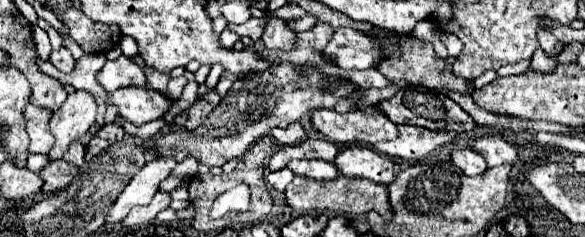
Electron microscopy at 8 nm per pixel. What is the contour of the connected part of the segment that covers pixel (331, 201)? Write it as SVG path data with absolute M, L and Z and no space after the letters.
M294 177L292 183L286 187L284 191L286 195L286 203L300 213L306 213L310 209L330 209L336 213L368 213L368 211L376 211L380 213L380 217L384 221L390 221L390 203L386 199L386 187L378 187L376 183L370 183L366 179L346 179L346 177L336 177L332 181L316 181L316 179L302 179L302 177Z

